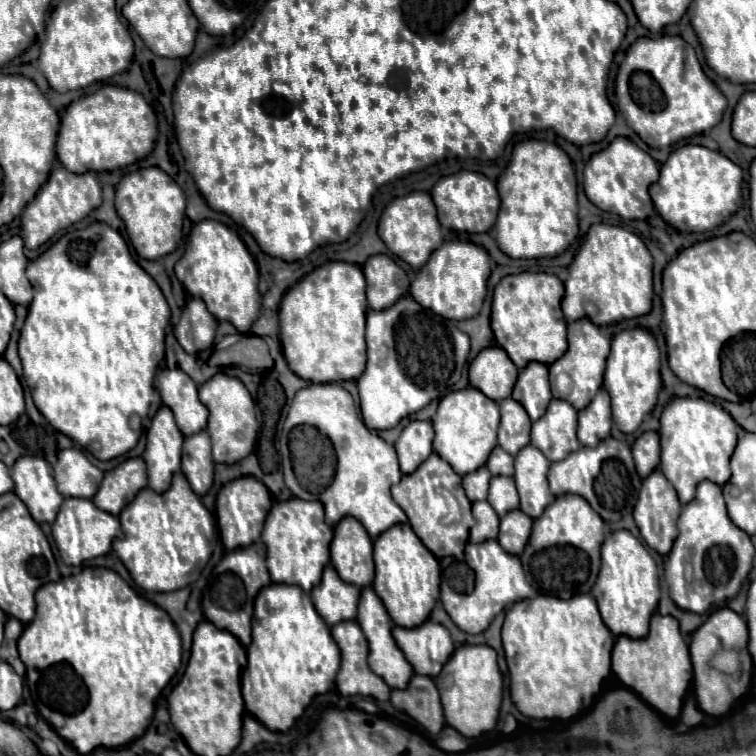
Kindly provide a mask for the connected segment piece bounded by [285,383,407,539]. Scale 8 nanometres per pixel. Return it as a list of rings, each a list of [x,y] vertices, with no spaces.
[[[339,383],[309,385],[291,401],[289,415],[285,419],[285,431],[297,425],[313,425],[325,433],[337,451],[337,473],[333,483],[319,495],[325,507],[325,521],[333,527],[341,517],[357,517],[371,539],[377,539],[385,529],[397,523],[407,523],[403,509],[391,497],[391,485],[401,479],[395,447],[373,435],[359,419],[353,397]]]

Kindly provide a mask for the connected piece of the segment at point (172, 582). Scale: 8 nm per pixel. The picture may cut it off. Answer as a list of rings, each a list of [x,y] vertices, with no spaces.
[[[181,471],[173,477],[173,483],[165,493],[153,493],[153,489],[149,487],[141,489],[141,493],[137,493],[137,497],[121,511],[119,521],[123,537],[113,541],[112,550],[123,561],[137,587],[145,591],[175,591],[199,579],[203,567],[211,557],[210,541],[215,540],[216,522],[213,513],[193,493],[189,481]]]

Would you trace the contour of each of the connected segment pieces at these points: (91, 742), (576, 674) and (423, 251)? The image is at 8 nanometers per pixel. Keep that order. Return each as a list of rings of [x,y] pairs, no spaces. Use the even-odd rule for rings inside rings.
[[[85,567],[79,575],[43,585],[35,593],[37,613],[19,637],[19,657],[27,667],[27,685],[45,721],[81,755],[97,747],[119,747],[147,729],[155,699],[181,665],[181,639],[171,617],[139,597],[115,571]]]
[[[589,593],[573,595],[571,599],[539,595],[535,599],[517,601],[505,615],[503,649],[511,671],[511,699],[525,717],[533,719],[571,719],[585,705],[593,705],[601,689],[601,681],[611,671],[611,649],[615,637],[601,621],[597,603]]]
[[[415,191],[405,197],[393,199],[381,213],[379,237],[397,257],[407,261],[413,269],[419,269],[421,265],[425,265],[425,261],[429,259],[433,249],[437,249],[437,245],[441,245],[441,241],[443,241],[441,225],[439,225],[431,195],[425,191]]]

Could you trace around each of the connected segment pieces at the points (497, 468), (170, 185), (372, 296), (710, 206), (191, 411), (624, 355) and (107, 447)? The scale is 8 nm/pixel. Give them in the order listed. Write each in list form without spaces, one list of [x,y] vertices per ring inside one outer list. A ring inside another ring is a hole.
[[[495,447],[487,459],[487,469],[493,475],[513,475],[513,457],[501,447]]]
[[[147,167],[125,175],[115,187],[115,209],[127,227],[127,235],[133,249],[143,259],[159,259],[175,251],[177,243],[181,241],[185,193],[159,167]]]
[[[373,255],[363,265],[367,279],[367,303],[371,309],[385,309],[409,293],[407,273],[389,257]]]
[[[685,145],[675,149],[661,165],[661,177],[649,187],[649,195],[659,215],[679,231],[703,233],[719,227],[739,207],[743,171],[719,151],[701,145]]]
[[[163,369],[157,375],[157,389],[163,403],[173,411],[183,435],[193,435],[207,425],[207,407],[197,397],[197,385],[181,369]]]
[[[641,327],[625,329],[611,341],[611,353],[607,357],[605,369],[605,389],[611,397],[613,409],[613,423],[623,433],[633,433],[643,417],[653,411],[657,403],[657,393],[661,389],[661,375],[659,375],[659,347],[655,337]]]
[[[93,223],[85,229],[71,229],[67,231],[61,239],[57,239],[45,253],[41,253],[35,261],[31,261],[27,265],[27,277],[35,289],[35,297],[29,305],[29,313],[25,319],[25,325],[21,329],[21,337],[19,337],[19,357],[23,361],[23,375],[27,369],[27,377],[25,383],[33,395],[33,401],[37,405],[37,409],[43,413],[43,417],[63,435],[67,435],[69,439],[73,439],[79,447],[85,451],[89,451],[93,457],[101,459],[101,461],[109,461],[115,457],[125,455],[129,449],[133,449],[137,445],[139,435],[129,427],[129,415],[137,413],[141,417],[147,415],[149,411],[149,403],[151,403],[151,395],[153,395],[153,380],[156,369],[164,359],[165,353],[165,327],[169,325],[169,305],[159,289],[159,285],[153,281],[153,277],[149,273],[145,273],[135,259],[131,257],[125,239],[107,223]]]

